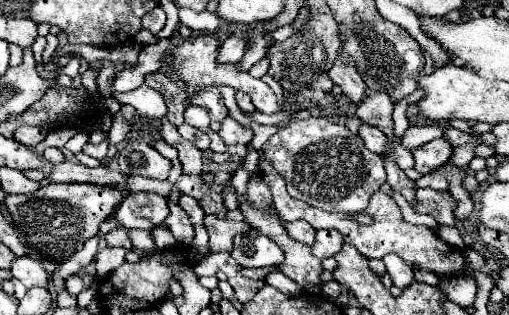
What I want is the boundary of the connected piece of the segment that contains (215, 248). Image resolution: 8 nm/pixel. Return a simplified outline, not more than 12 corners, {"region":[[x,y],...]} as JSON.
{"region":[[206,215],[210,253],[232,253],[232,237],[246,221]]}

